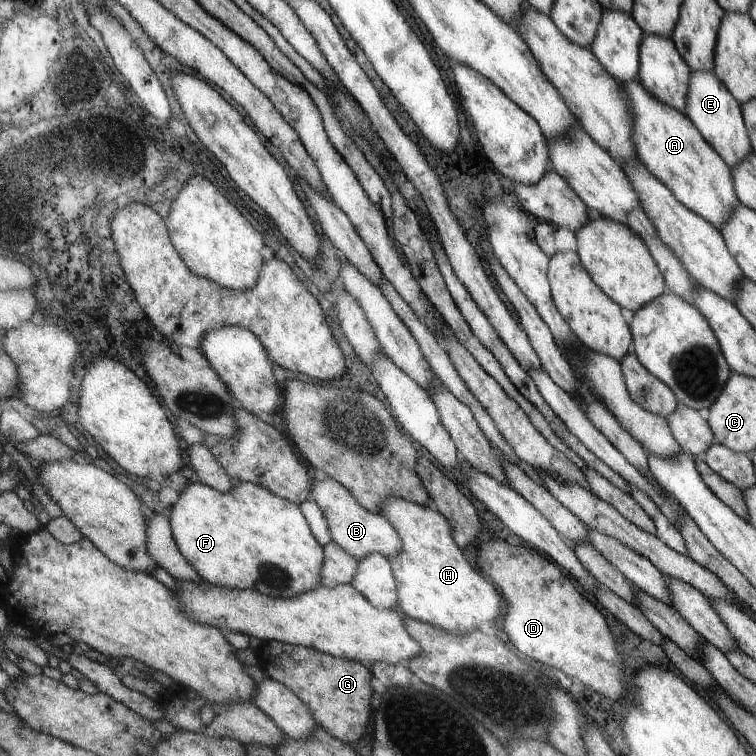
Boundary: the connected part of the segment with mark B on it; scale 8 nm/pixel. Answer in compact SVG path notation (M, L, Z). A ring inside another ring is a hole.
M328 476L316 477L309 499L314 499L325 514L333 541L357 560L363 559L370 553L380 553L390 558L401 552L403 542L393 523L384 515L362 507L356 496L336 479Z

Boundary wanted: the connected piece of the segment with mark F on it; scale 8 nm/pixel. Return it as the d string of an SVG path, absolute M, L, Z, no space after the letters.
M232 478L232 480L234 490L224 492L224 494L222 494L222 492L216 492L214 487L208 485L204 486L200 481L198 484L188 483L188 486L186 486L186 483L183 483L181 484L183 489L179 493L179 501L173 504L170 510L168 510L171 529L178 548L181 550L184 558L194 567L194 570L198 571L201 580L211 585L223 586L229 589L246 590L246 588L250 588L250 590L256 590L256 592L266 594L266 596L272 596L272 598L286 599L292 598L292 596L297 597L298 594L302 594L302 592L306 592L306 590L310 590L310 588L318 588L318 584L321 582L321 566L324 564L325 551L324 547L320 546L316 538L314 538L311 528L308 526L307 520L299 505L274 494L273 491L268 490L258 483L241 481L234 478Z

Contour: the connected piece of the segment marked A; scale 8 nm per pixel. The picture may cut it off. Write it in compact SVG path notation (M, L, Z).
M638 78L622 83L629 95L630 106L633 107L633 141L637 145L639 160L656 175L673 193L682 204L690 210L702 215L716 228L727 221L739 204L737 189L733 182L733 169L728 163L709 145L697 125L682 111L676 110L656 97L652 96Z

